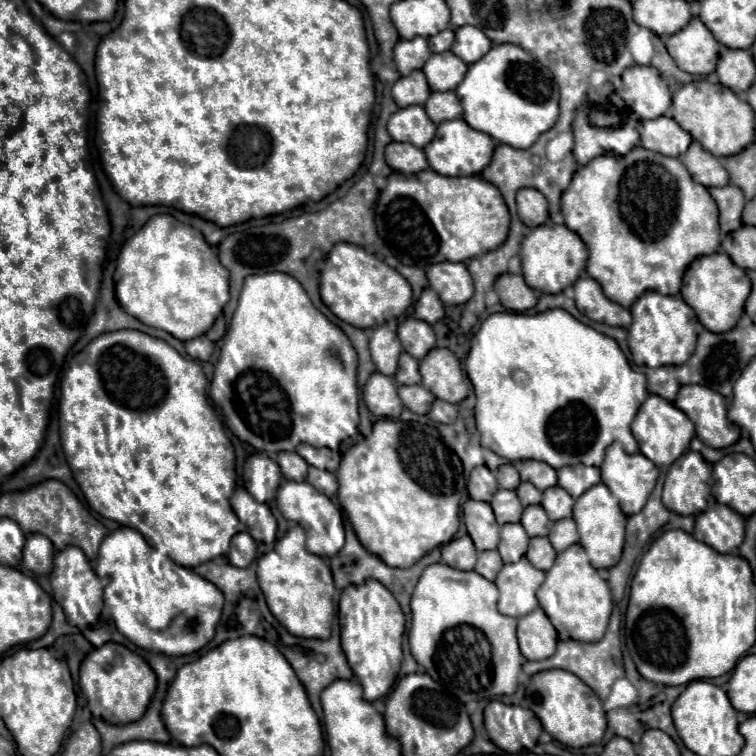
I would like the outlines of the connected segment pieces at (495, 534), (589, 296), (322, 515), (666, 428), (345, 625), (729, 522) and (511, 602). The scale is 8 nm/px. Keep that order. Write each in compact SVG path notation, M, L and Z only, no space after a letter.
M468 499L462 511L464 511L464 525L476 549L478 551L496 549L500 541L500 525L496 525L496 519L492 517L492 507L488 503Z
M582 275L574 283L574 293L576 293L576 307L580 313L590 317L592 321L600 321L612 327L624 327L628 329L632 323L630 311L624 309L622 305L616 305L614 301L608 301L604 297L604 291L600 289L598 281L594 281L588 275Z
M282 481L278 495L276 495L276 503L280 513L302 525L302 529L306 531L306 545L310 553L316 553L320 557L332 557L340 551L340 547L344 545L344 527L342 527L342 512L324 493L318 493L308 481L296 483L296 481Z
M650 395L632 421L632 433L640 445L642 455L646 455L658 467L670 467L672 461L688 451L690 439L694 437L694 425L688 421L688 417L684 417L684 413L680 413L680 409L676 409L674 403L658 395Z
M366 579L362 585L348 585L338 603L338 621L342 629L342 649L350 669L364 689L366 701L376 701L390 693L402 663L404 613L398 601L376 579Z
M714 505L696 515L692 535L718 553L736 553L744 539L744 517L726 505Z
M522 557L518 563L504 565L494 583L500 591L498 611L518 619L538 607L536 589L544 583L544 571Z

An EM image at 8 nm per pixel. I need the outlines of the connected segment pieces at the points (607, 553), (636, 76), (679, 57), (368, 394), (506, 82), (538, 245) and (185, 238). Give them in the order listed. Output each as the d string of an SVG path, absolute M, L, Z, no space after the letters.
M604 483L594 485L588 489L588 493L582 493L576 499L574 505L574 521L578 525L580 545L588 553L588 559L592 567L596 569L610 569L620 561L622 547L624 547L624 527L626 527L626 515L620 511L618 501L612 497L608 487Z
M642 65L628 67L622 73L622 99L640 119L656 119L672 105L668 85L660 77L660 71Z
M698 17L666 41L666 49L676 65L694 75L710 75L716 69L718 47L718 41L708 33L706 25Z
M372 373L368 383L364 385L364 401L368 409L378 417L388 417L398 421L402 413L402 401L398 397L398 389L392 377L384 377L382 373Z
M494 45L480 61L468 67L464 81L456 87L464 107L464 121L492 139L528 149L542 133L558 121L558 85L552 73L518 45Z
M540 225L530 231L530 235L524 237L522 249L520 249L520 259L522 259L522 275L526 283L532 289L538 289L542 293L560 293L564 287L572 285L580 273L586 267L588 251L586 245L572 233L566 225Z
M154 215L134 237L130 237L120 255L114 273L116 299L120 307L140 319L144 325L168 331L180 341L188 341L204 335L222 313L222 307L230 299L228 269L224 269L216 257L216 249L206 243L202 233L192 225L186 225L172 215Z

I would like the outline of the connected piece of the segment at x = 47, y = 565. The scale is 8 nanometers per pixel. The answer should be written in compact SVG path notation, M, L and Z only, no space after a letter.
M30 535L24 545L24 567L36 575L50 575L54 545L44 535Z

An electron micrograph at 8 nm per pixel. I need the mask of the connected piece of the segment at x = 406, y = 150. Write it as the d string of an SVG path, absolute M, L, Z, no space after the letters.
M392 141L386 147L386 163L400 173L418 173L420 169L428 167L424 151L414 147L412 143L396 143Z

